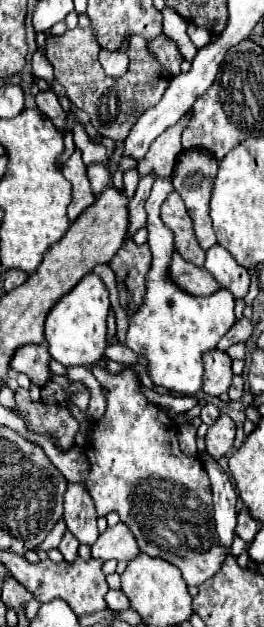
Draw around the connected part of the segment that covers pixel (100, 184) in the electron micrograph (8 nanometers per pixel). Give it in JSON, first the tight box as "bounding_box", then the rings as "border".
{"bounding_box":[88,164,110,196],"border":[[[92,164],[92,166],[88,166],[88,180],[90,180],[90,186],[92,186],[94,194],[98,196],[106,188],[106,184],[110,180],[110,170],[106,166]]]}

